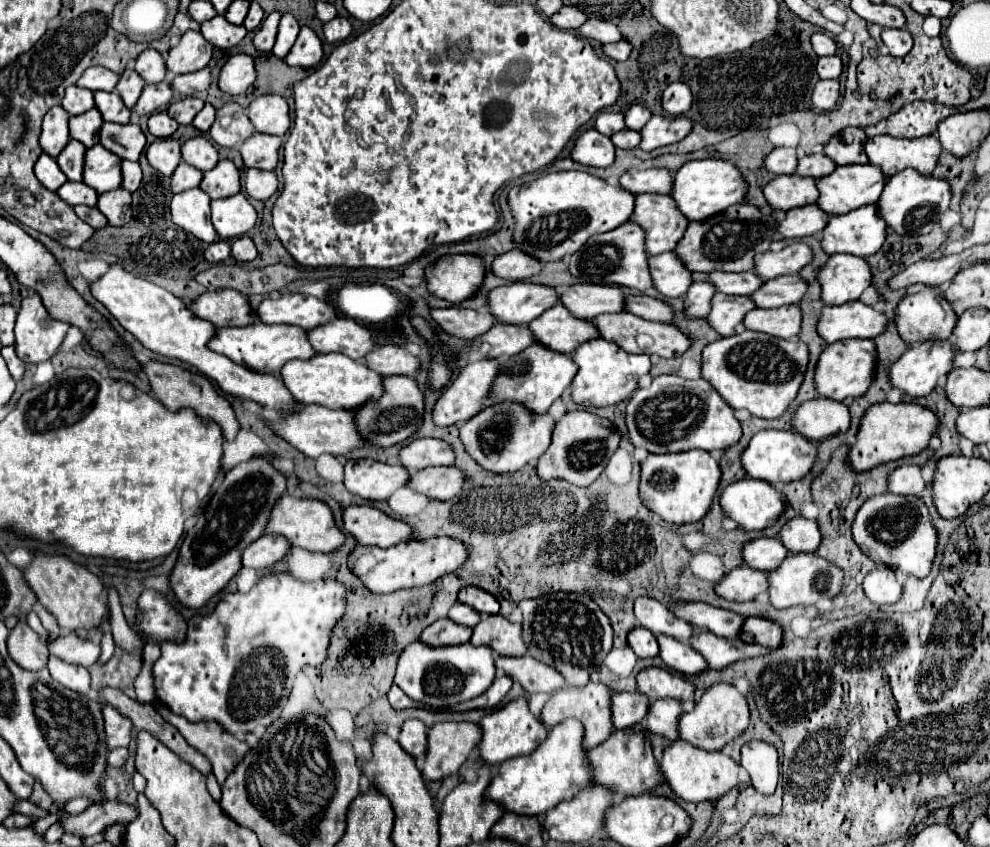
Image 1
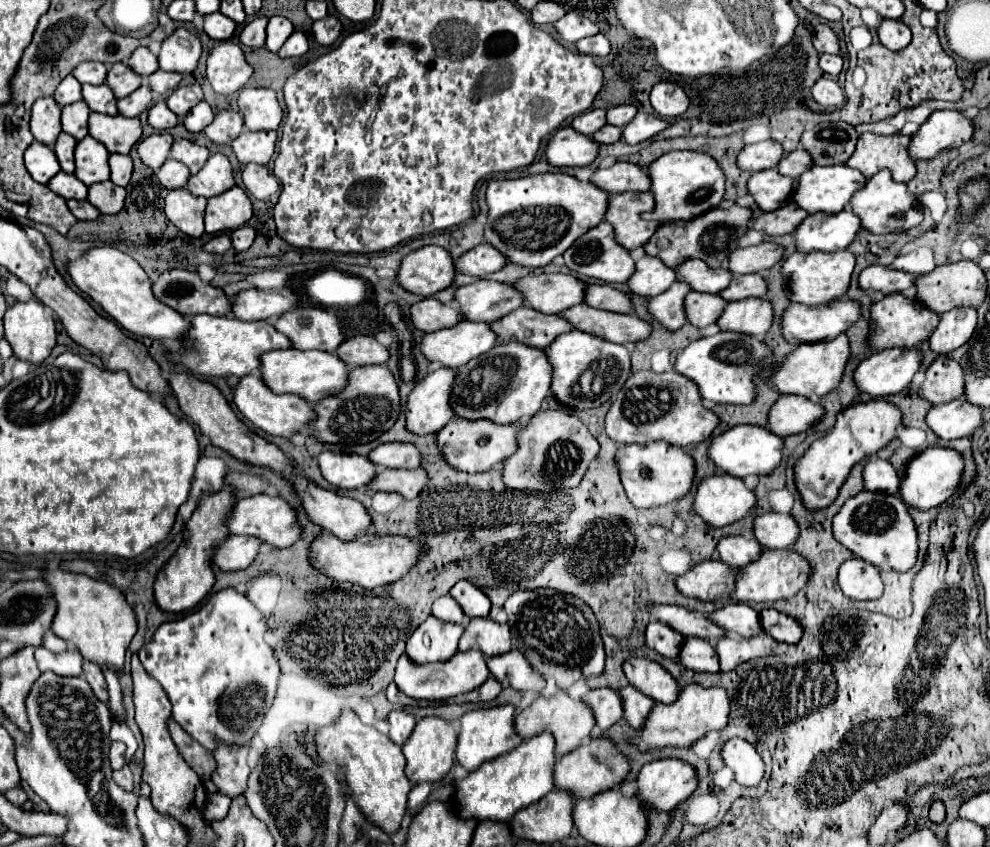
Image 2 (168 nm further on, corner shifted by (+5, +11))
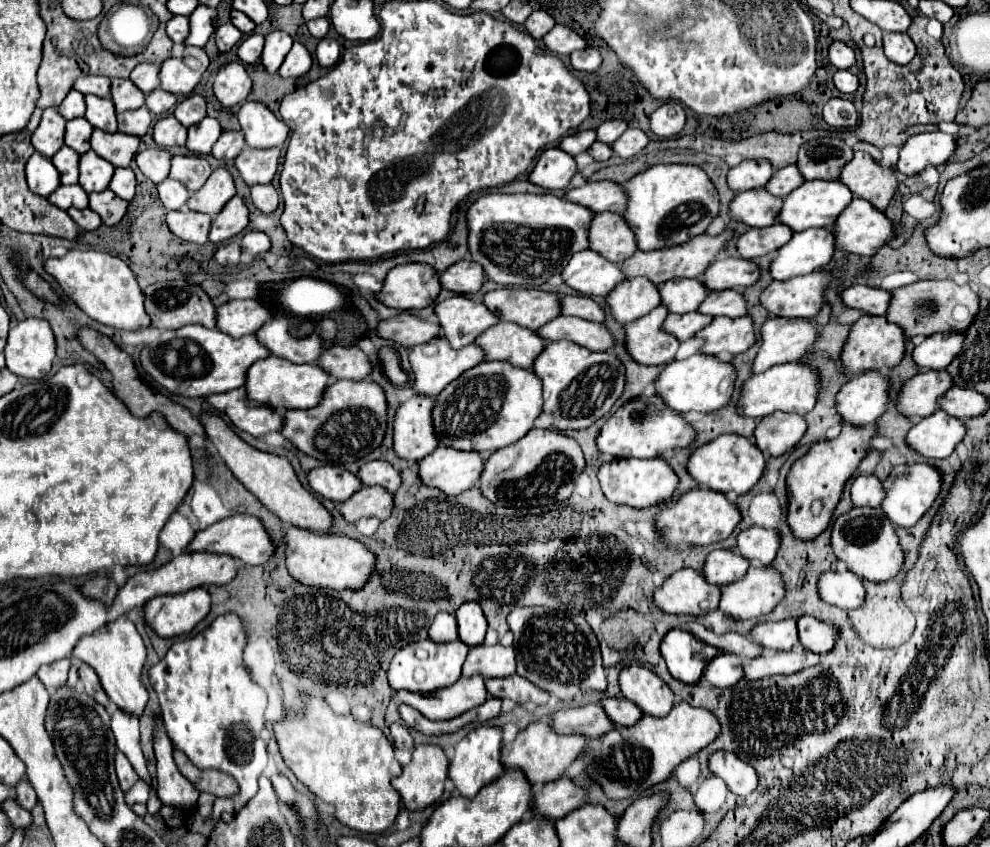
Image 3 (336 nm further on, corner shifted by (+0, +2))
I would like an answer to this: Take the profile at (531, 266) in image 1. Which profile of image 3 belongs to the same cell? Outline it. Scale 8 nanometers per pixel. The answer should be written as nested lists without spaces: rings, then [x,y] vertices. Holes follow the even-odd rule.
[[[460,260],[452,264],[446,272],[442,272],[440,282],[442,288],[452,290],[456,294],[472,294],[482,288],[486,274],[482,272],[480,264],[472,264],[472,260]]]

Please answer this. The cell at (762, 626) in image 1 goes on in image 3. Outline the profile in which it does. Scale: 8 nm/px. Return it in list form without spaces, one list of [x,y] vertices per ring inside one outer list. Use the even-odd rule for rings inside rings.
[[[804,616],[804,618],[798,618],[798,638],[806,650],[824,654],[834,646],[836,628],[830,624],[824,624],[816,618]]]

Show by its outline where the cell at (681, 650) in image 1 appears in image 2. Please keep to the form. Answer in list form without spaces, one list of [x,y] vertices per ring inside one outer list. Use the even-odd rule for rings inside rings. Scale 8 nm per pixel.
[[[687,637],[685,647],[681,649],[679,663],[683,663],[687,669],[699,671],[699,673],[719,673],[719,655],[715,647],[699,637]]]

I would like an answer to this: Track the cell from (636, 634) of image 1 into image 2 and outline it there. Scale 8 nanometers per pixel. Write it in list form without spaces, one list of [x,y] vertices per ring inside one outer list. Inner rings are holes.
[[[651,621],[645,631],[645,643],[667,659],[677,659],[683,645],[683,635],[661,621]]]

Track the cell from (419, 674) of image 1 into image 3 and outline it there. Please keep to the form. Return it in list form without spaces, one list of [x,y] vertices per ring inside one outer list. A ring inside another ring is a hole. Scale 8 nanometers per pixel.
[[[462,676],[450,688],[438,688],[438,692],[398,692],[400,702],[410,704],[430,720],[446,720],[460,716],[462,712],[484,704],[488,698],[482,676]]]

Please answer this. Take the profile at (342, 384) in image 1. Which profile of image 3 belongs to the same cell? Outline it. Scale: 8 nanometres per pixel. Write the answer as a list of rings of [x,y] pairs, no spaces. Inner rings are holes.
[[[268,356],[264,360],[254,362],[248,368],[248,378],[244,386],[250,400],[256,400],[276,410],[292,410],[292,408],[318,406],[328,384],[330,384],[330,374],[318,364],[294,364],[294,362],[288,362],[286,358]]]

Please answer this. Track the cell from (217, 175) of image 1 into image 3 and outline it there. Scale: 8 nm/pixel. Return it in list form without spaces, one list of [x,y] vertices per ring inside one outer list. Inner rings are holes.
[[[216,168],[206,184],[190,196],[186,206],[194,212],[206,212],[210,216],[216,216],[222,206],[236,194],[234,180],[226,168]]]

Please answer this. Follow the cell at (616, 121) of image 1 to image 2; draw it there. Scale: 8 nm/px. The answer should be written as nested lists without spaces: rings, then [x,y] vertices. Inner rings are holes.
[[[593,109],[583,115],[577,115],[571,123],[571,127],[575,131],[581,131],[581,135],[587,135],[587,137],[591,137],[603,125],[605,125],[605,109]]]

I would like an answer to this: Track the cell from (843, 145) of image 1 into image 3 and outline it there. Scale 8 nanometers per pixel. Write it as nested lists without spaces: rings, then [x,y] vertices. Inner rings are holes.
[[[812,138],[798,152],[798,168],[806,180],[838,180],[854,150],[840,138]]]

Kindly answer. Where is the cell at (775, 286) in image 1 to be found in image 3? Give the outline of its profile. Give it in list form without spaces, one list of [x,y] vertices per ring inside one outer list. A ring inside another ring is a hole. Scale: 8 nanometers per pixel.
[[[722,290],[722,292],[710,292],[710,296],[702,302],[698,310],[702,314],[738,318],[748,314],[748,302],[744,298],[744,292],[740,290]]]

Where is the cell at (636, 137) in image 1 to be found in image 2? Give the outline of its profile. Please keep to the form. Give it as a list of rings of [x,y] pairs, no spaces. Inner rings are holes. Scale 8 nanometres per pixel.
[[[601,127],[595,135],[593,135],[593,141],[597,141],[599,145],[609,145],[609,143],[615,143],[621,139],[621,133],[619,133],[619,127]]]

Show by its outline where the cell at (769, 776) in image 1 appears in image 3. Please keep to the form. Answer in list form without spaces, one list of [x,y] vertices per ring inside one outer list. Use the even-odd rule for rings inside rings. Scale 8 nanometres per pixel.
[[[714,752],[710,756],[710,770],[714,776],[722,778],[728,788],[738,796],[748,796],[758,786],[758,774],[750,762],[740,760],[734,752]]]

